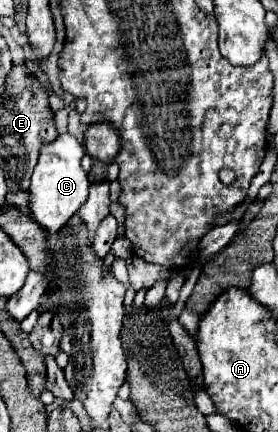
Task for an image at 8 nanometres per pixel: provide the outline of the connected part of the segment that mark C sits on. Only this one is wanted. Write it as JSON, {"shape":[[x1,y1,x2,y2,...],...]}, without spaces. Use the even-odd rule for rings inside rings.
{"shape":[[69,133,57,135,55,141,45,141,41,145,39,161,31,175,31,215,33,219,47,229,49,233,57,233,65,221,85,203,89,179,81,167,81,157,85,155,83,145]]}

